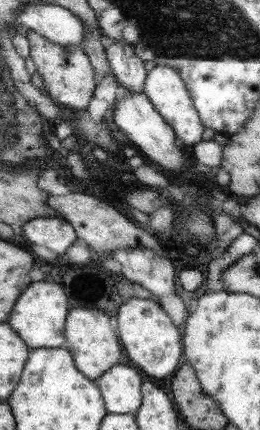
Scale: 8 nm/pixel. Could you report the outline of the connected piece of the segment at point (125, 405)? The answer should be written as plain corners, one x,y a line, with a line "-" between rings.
115,364
93,382
100,389
109,414
134,414
141,406
143,380
131,366

